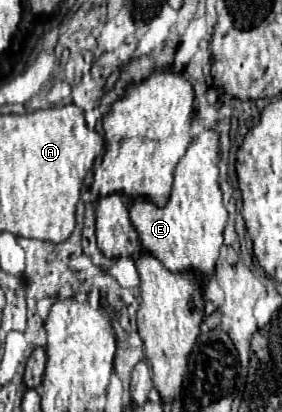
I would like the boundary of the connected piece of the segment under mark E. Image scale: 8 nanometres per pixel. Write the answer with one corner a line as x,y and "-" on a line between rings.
204,130
202,134
194,136
190,148
180,158
166,206
156,206
144,196
134,198
130,206
130,220
140,236
142,248
154,254
172,272
192,268
200,272
204,280
208,280
214,270
218,250
224,242
222,234
228,222
228,212
218,184
218,162
220,134
216,130

